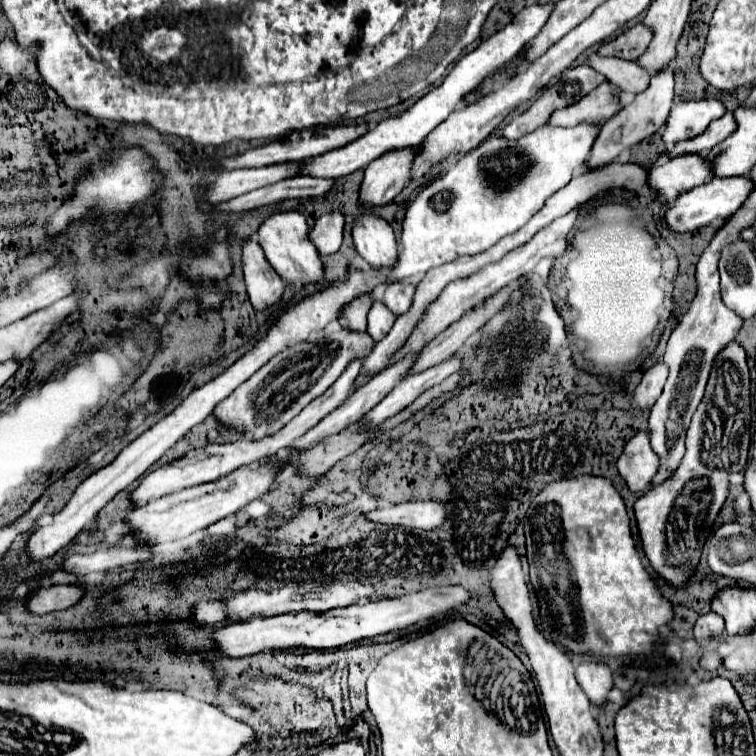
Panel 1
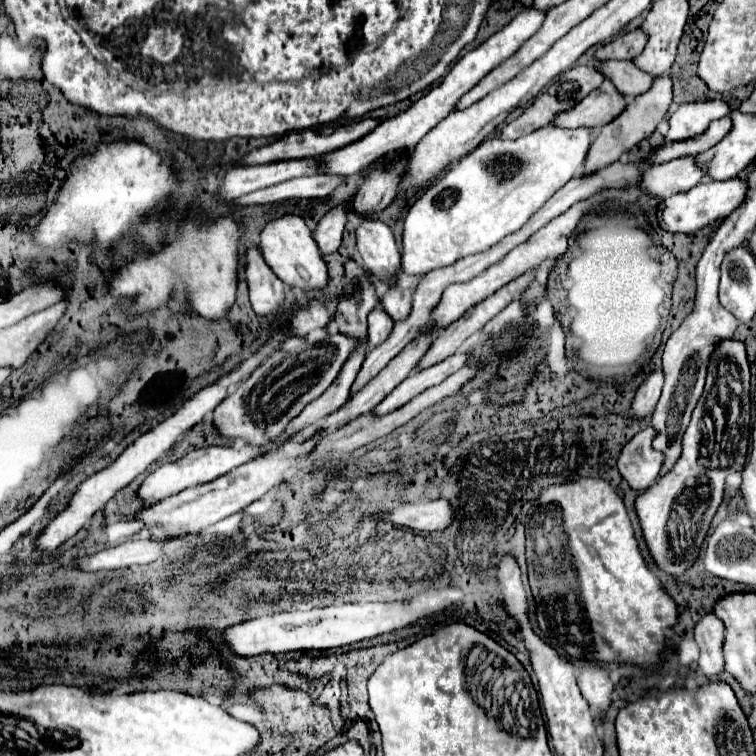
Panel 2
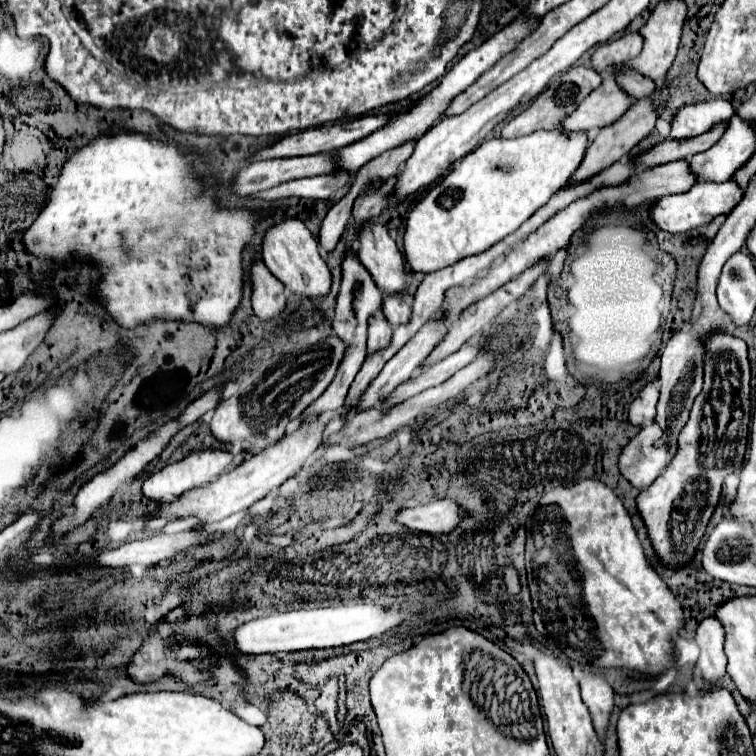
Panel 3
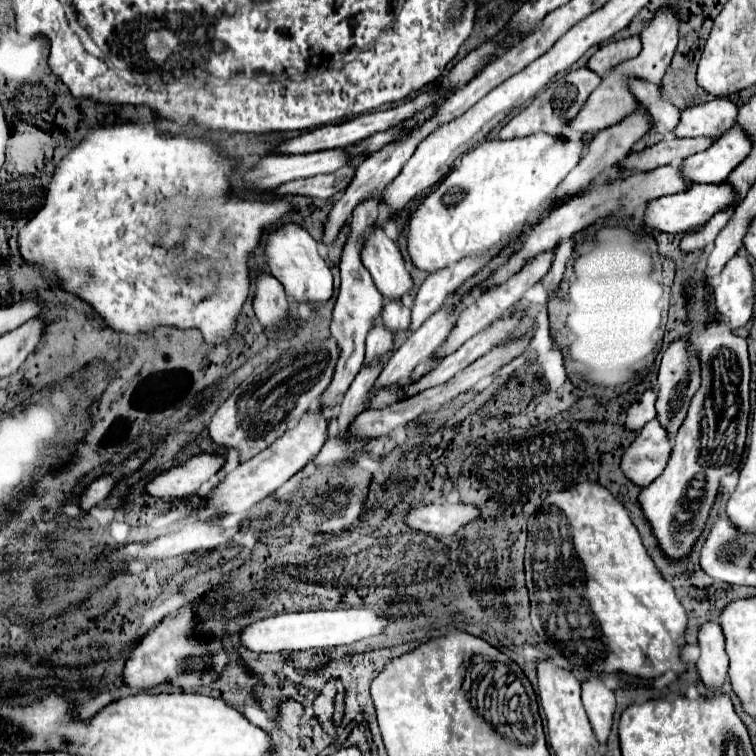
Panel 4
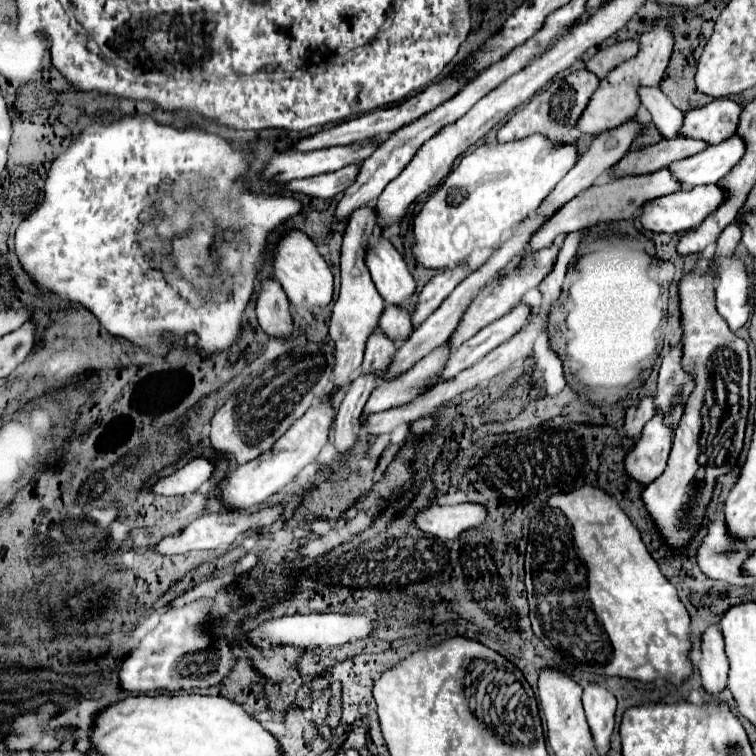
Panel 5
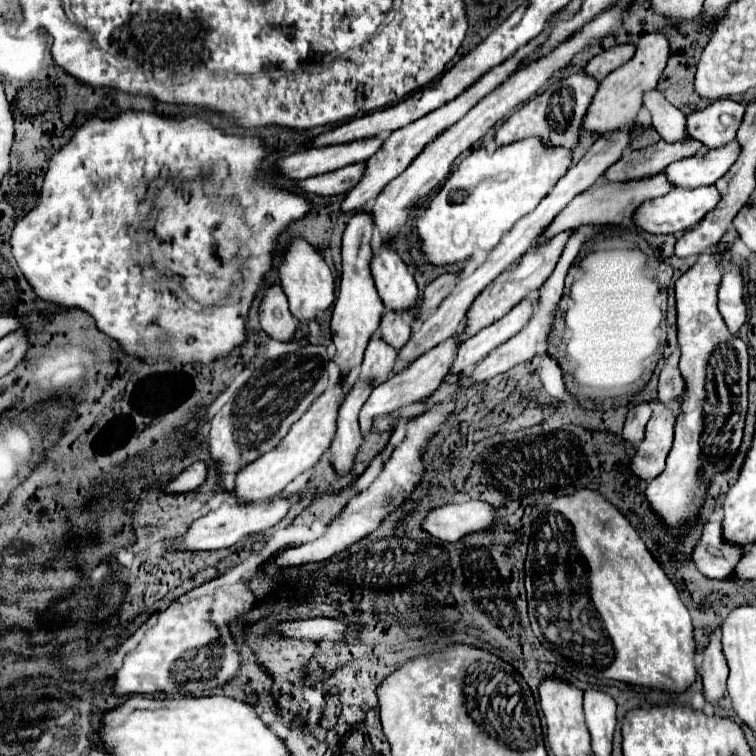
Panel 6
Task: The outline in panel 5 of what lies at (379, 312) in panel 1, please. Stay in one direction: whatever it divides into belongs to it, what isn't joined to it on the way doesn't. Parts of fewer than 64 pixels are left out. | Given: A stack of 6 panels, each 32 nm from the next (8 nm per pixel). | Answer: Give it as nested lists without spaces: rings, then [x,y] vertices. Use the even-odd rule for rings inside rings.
[[[376,328],[366,342],[362,372],[372,372],[372,368],[376,368],[376,372],[384,372],[384,368],[388,368],[388,360],[392,360],[394,354],[394,342],[380,328]]]

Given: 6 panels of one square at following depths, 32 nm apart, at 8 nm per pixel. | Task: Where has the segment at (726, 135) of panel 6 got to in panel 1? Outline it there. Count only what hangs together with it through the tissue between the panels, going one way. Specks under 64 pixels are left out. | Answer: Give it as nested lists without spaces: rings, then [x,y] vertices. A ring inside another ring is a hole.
[[[698,100],[698,102],[676,102],[668,122],[666,130],[662,132],[662,140],[666,148],[672,148],[678,142],[696,138],[702,134],[708,124],[716,118],[720,118],[726,112],[722,102],[718,100]]]

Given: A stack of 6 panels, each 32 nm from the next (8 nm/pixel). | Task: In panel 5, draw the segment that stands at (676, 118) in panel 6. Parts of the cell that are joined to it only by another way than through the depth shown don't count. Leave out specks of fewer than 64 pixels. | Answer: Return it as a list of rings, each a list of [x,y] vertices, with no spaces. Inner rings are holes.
[[[640,86],[638,96],[640,102],[652,114],[652,122],[656,124],[660,134],[666,138],[678,136],[682,124],[682,112],[674,108],[674,104],[662,94],[662,90],[658,86]]]

